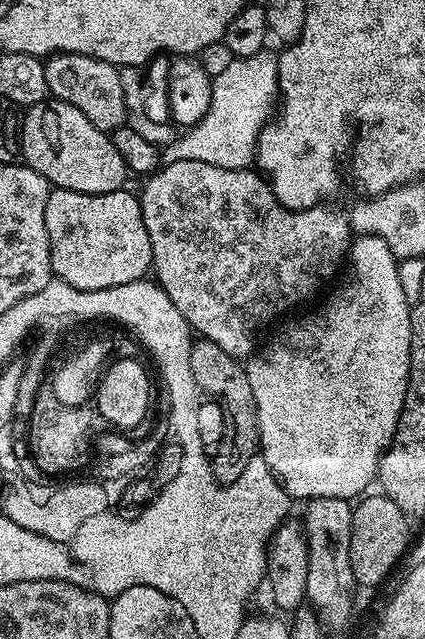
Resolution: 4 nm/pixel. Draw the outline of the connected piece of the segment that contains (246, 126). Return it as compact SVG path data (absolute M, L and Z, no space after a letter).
M271 49L253 53L253 57L234 58L231 65L226 66L221 76L212 78L213 97L209 101L209 109L197 125L186 128L178 137L162 148L161 155L168 163L173 161L205 161L209 165L217 165L221 169L250 168L255 163L255 146L259 143L259 134L263 127L270 123L277 111L279 98L279 56Z

